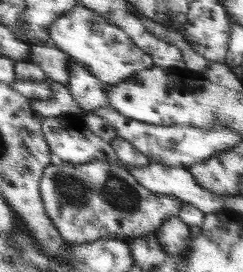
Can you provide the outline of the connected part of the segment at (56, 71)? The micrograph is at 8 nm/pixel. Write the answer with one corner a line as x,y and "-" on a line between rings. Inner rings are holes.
27,45
27,60
38,65
46,78
68,85
70,62
73,58
56,45

